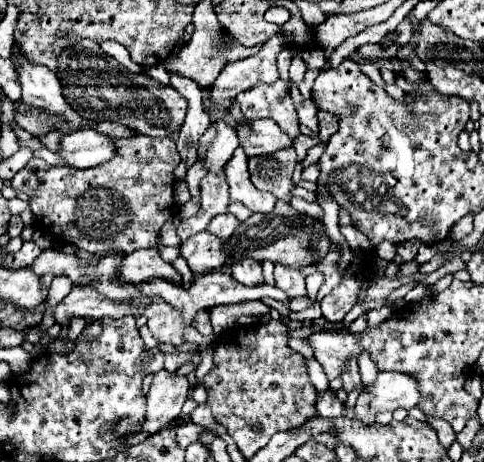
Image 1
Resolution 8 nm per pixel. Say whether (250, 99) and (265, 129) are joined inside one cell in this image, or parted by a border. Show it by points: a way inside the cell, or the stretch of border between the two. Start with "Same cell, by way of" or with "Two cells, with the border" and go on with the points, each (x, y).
Two cells, with the border (247, 118), (266, 118), (274, 120), (289, 135), (289, 138), (292, 138), (294, 141)

